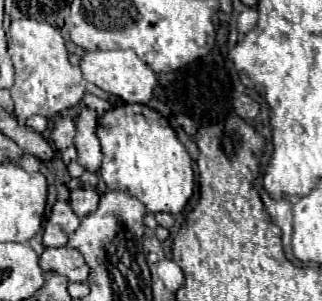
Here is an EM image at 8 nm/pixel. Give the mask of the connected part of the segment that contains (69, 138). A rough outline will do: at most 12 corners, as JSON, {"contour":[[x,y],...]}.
{"contour":[[56,117],[50,139],[64,151],[74,143],[74,117]]}

